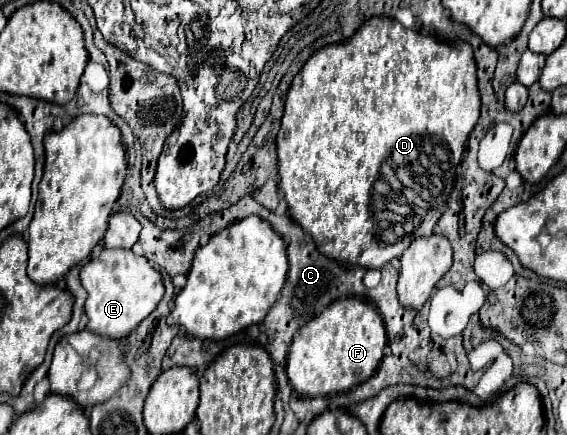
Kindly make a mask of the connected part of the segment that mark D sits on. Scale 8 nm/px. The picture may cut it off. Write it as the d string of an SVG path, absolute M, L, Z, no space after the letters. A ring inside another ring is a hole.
M386 16L366 20L346 42L324 46L322 50L312 54L290 84L282 114L282 126L280 126L282 132L278 132L278 148L276 148L278 176L280 176L278 188L282 190L284 200L288 202L290 216L306 234L310 234L316 248L324 256L344 264L382 268L392 258L400 258L406 246L416 236L430 236L434 232L434 224L446 210L446 200L454 186L456 168L462 160L466 140L474 130L478 116L480 116L480 94L476 88L476 62L468 42L460 42L456 46L440 42L434 36L422 36L418 30L406 30L400 26L400 22Z

